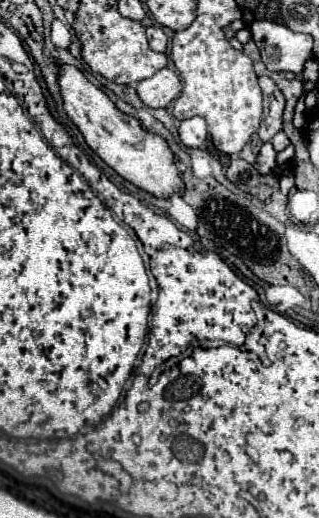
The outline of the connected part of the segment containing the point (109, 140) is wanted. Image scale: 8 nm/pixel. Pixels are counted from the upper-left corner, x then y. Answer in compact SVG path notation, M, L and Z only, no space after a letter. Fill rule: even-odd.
M58 66L58 86L64 100L64 112L80 128L86 144L122 178L158 198L170 198L184 188L180 170L176 168L166 140L146 132L134 116L120 112L114 102L100 88L88 82L88 78L76 66Z

